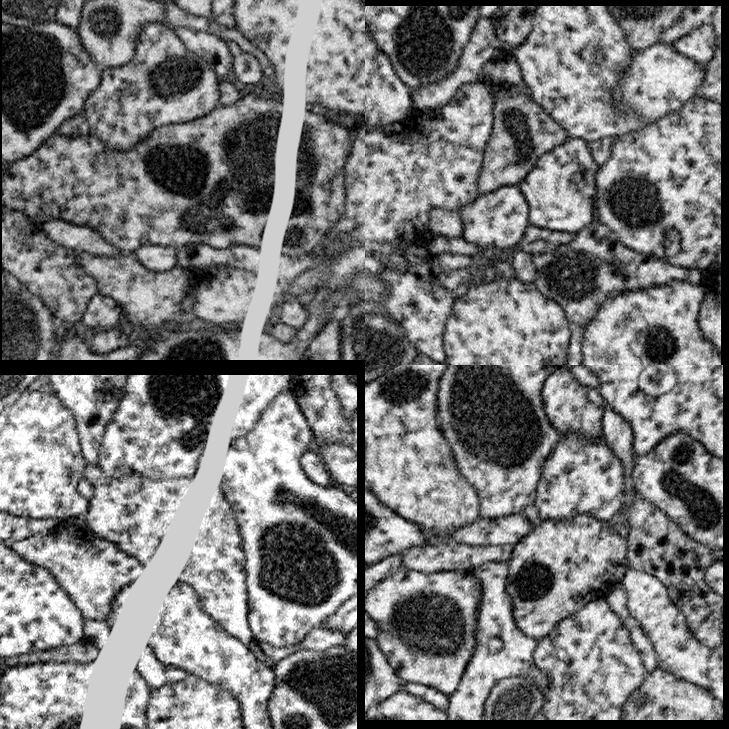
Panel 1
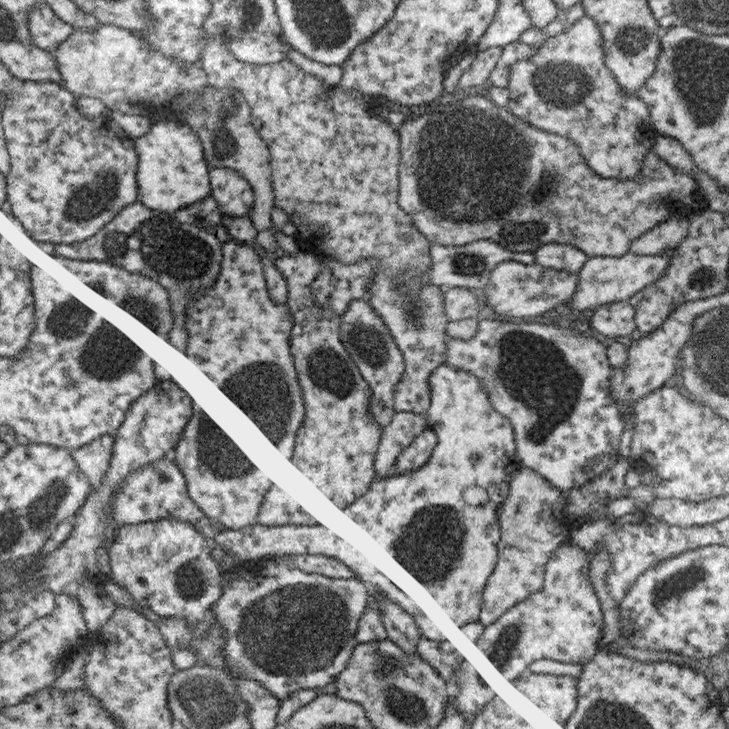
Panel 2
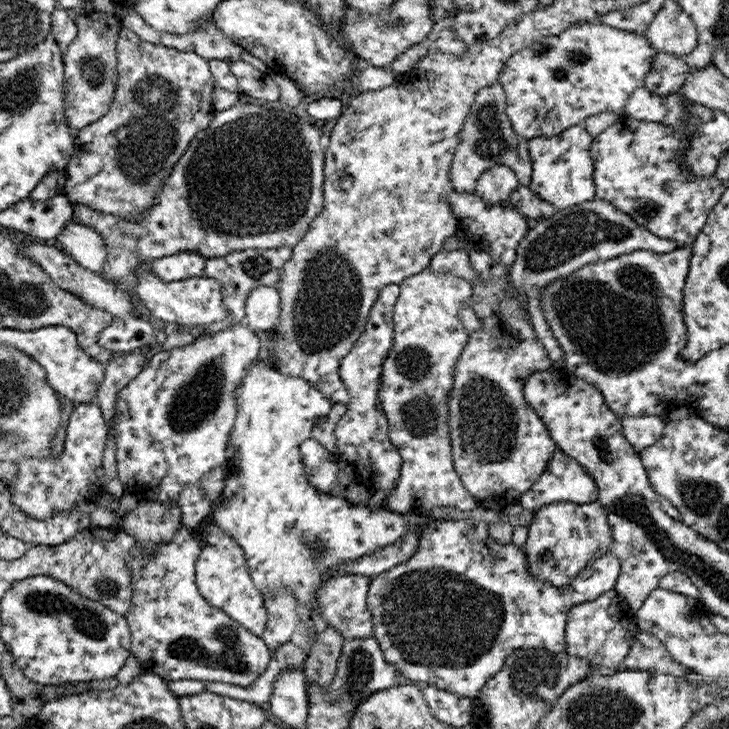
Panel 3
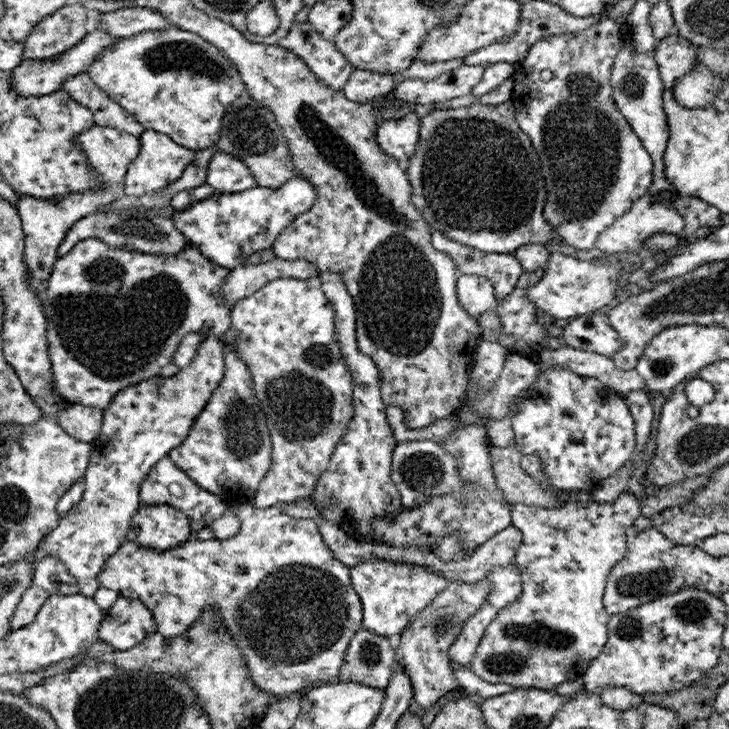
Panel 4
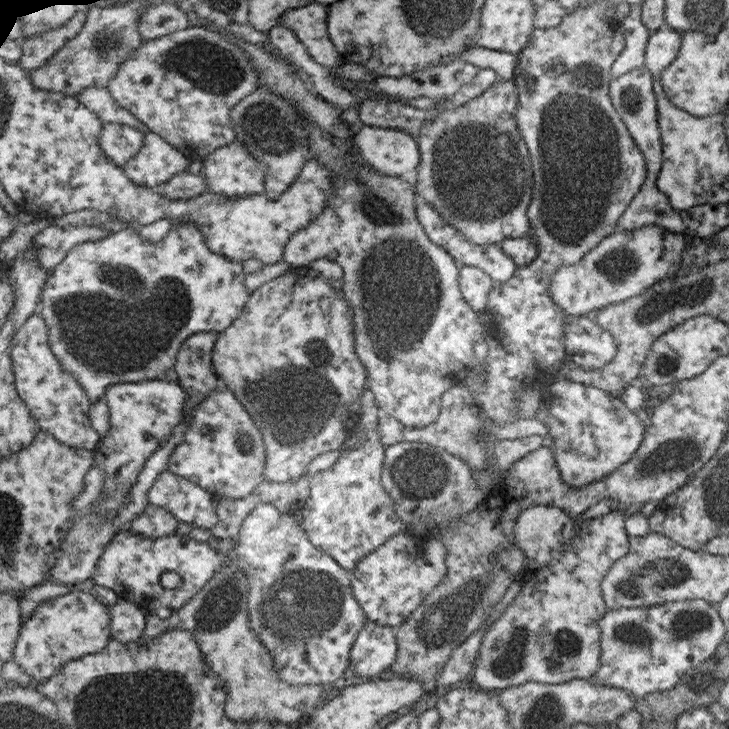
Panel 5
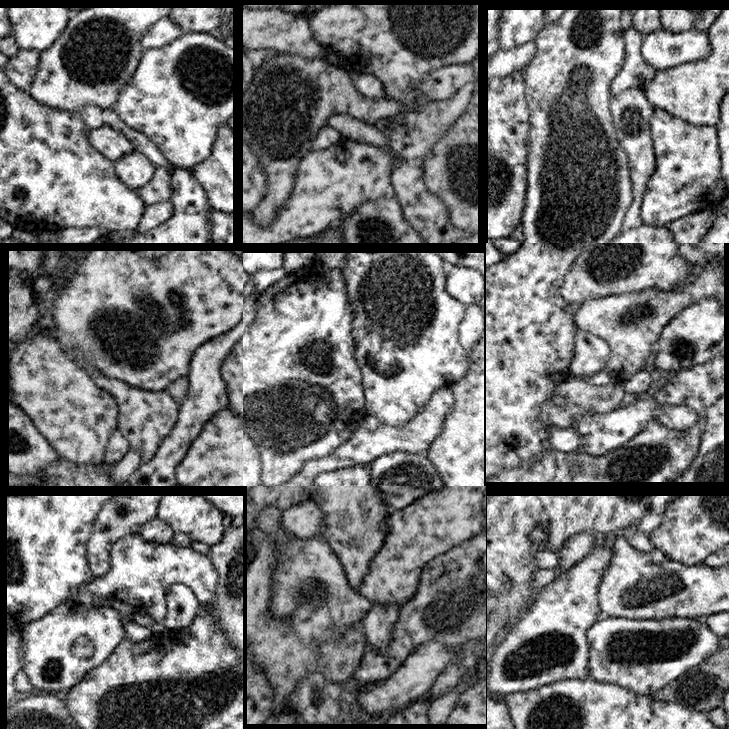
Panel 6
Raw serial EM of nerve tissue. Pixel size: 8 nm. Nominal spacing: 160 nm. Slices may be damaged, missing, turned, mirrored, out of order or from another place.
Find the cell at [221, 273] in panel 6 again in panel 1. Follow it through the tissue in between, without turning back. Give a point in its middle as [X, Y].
[653, 333]

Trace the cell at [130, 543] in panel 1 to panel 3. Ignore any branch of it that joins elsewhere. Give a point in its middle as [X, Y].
[221, 574]

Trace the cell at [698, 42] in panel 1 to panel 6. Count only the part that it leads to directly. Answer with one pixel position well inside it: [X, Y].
[23, 66]

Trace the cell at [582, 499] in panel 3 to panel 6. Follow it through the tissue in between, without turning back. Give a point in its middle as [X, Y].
[200, 520]

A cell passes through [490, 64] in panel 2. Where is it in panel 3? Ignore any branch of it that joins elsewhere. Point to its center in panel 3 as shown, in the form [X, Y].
[253, 83]

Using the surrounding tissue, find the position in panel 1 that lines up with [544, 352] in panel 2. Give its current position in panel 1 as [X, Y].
[184, 349]

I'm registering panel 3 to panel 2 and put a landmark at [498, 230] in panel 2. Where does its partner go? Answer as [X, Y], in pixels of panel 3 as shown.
[229, 242]

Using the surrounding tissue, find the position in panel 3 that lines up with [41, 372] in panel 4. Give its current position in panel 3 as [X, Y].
[687, 372]

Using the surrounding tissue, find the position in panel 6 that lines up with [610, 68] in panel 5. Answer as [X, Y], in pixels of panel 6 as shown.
[612, 77]

